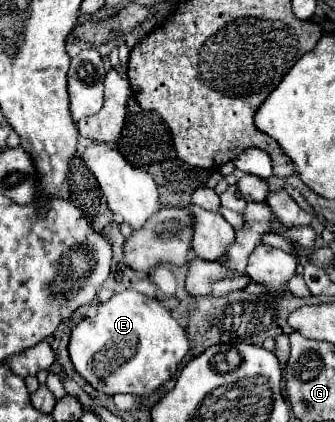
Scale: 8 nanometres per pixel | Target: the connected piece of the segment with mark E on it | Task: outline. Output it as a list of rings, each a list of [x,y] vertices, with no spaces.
[[[126,289],[108,303],[98,305],[94,317],[86,317],[72,329],[70,359],[74,369],[100,393],[148,395],[160,389],[182,363],[190,349],[184,327],[158,299]]]

